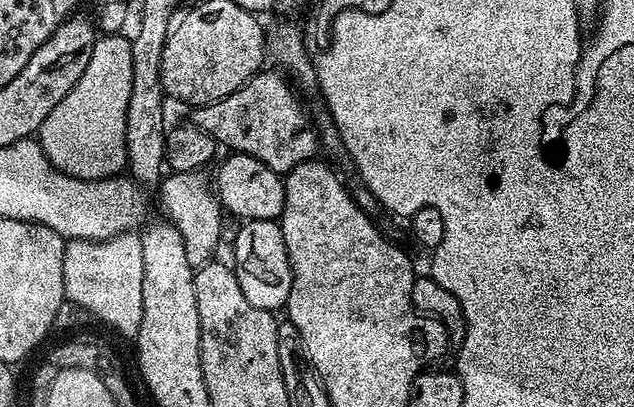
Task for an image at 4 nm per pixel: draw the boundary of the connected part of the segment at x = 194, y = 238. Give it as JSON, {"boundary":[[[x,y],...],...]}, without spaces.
{"boundary":[[[200,173],[174,174],[162,177],[159,183],[161,206],[165,209],[164,217],[172,222],[183,236],[183,248],[187,248],[187,260],[192,266],[199,267],[210,261],[217,250],[217,241],[221,238],[221,218],[223,207],[214,187]]]}

